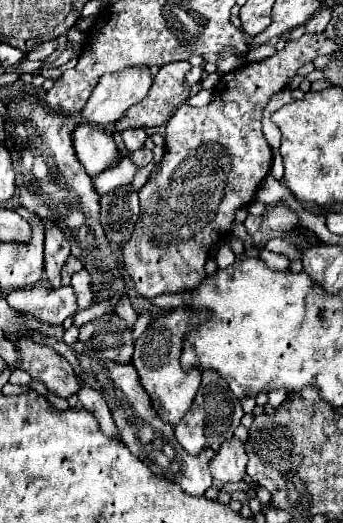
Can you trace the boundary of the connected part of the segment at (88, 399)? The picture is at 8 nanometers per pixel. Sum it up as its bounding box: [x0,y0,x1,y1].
[77,381,121,439]

